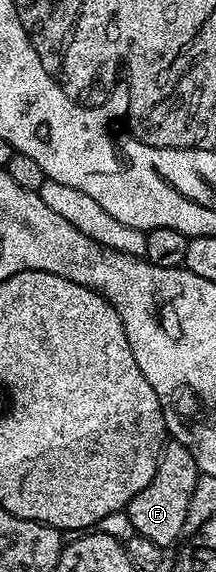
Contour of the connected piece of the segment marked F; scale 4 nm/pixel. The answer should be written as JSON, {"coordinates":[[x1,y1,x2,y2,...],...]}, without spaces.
{"coordinates":[[173,439,167,440,162,447,162,458,158,461,156,475,152,475,152,483,148,483,140,495,132,498,124,510,135,534,144,539,152,539,152,543,163,547,169,547,177,537,181,538,184,519,188,519,188,503,192,500,199,472,196,459,188,447]]}

